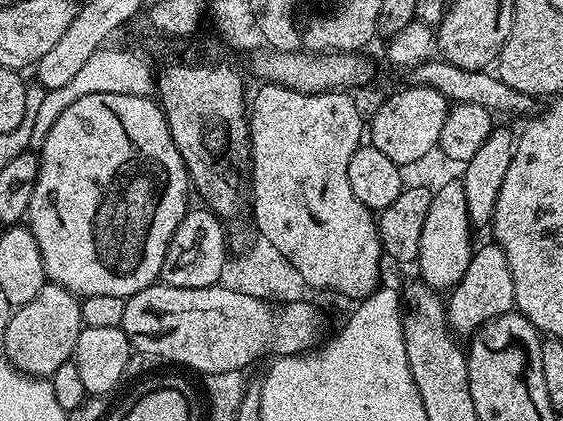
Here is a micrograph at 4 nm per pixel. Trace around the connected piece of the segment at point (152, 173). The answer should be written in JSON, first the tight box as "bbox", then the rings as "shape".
{"bbox":[25,93,189,300],"shape":[[[89,93],[85,97],[81,97],[81,101],[73,101],[73,105],[69,105],[69,109],[65,109],[59,114],[57,121],[53,121],[43,146],[38,148],[37,154],[39,156],[39,172],[33,185],[33,197],[29,201],[25,223],[30,227],[33,237],[37,237],[37,249],[41,249],[41,261],[47,270],[48,280],[61,284],[66,291],[76,297],[108,295],[109,297],[121,297],[124,300],[128,295],[137,293],[156,282],[163,274],[163,262],[165,261],[165,253],[169,249],[169,241],[173,237],[177,225],[181,225],[181,221],[187,216],[189,210],[187,167],[173,141],[167,118],[163,116],[163,109],[158,102],[146,95]]]}

